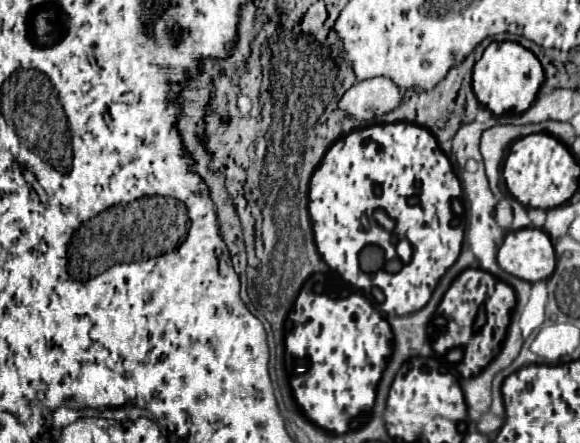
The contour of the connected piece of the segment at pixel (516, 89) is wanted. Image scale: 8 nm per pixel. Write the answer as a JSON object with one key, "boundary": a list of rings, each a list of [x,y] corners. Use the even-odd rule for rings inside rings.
{"boundary":[[[492,42],[482,58],[474,66],[472,88],[482,106],[492,114],[522,114],[536,100],[536,94],[544,82],[544,70],[538,58],[516,42]]]}

